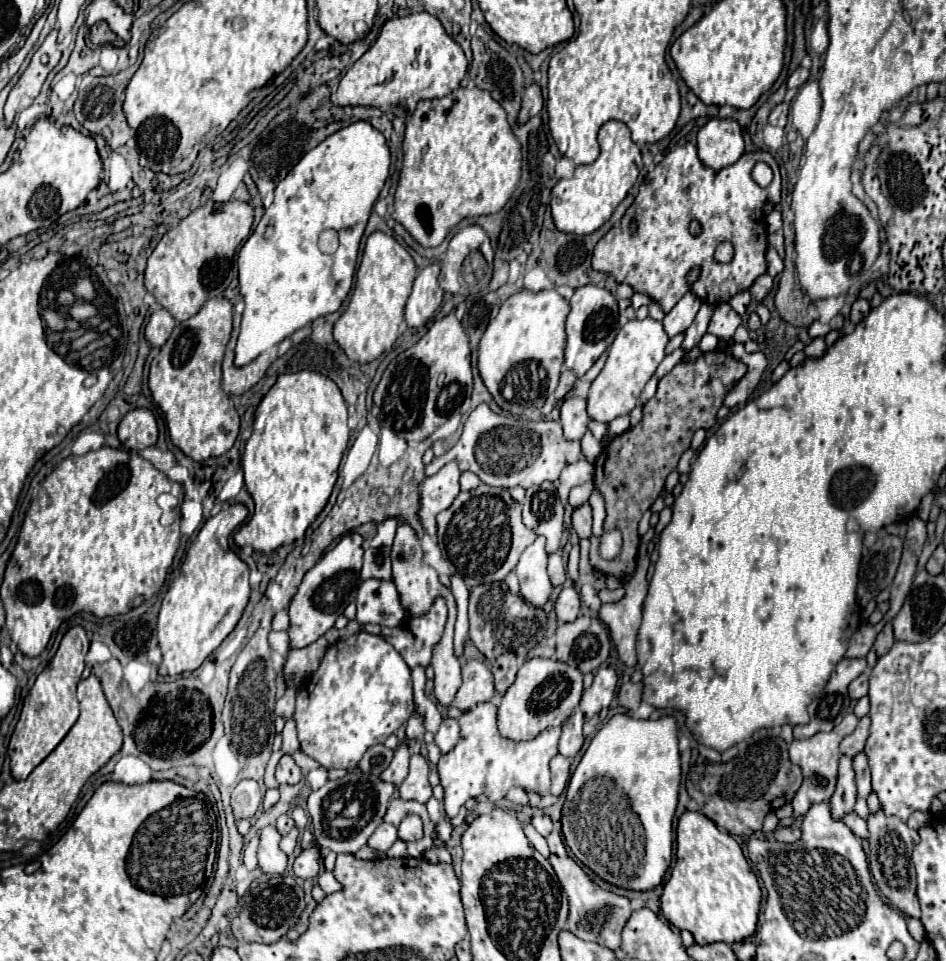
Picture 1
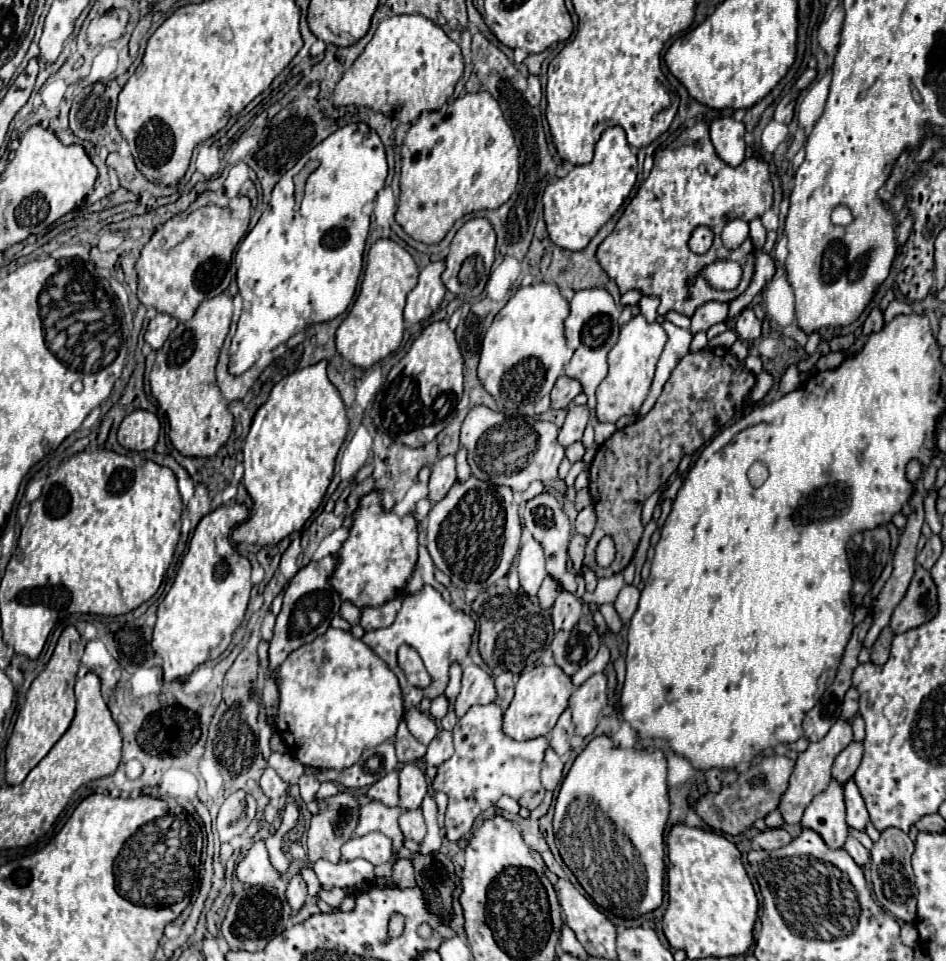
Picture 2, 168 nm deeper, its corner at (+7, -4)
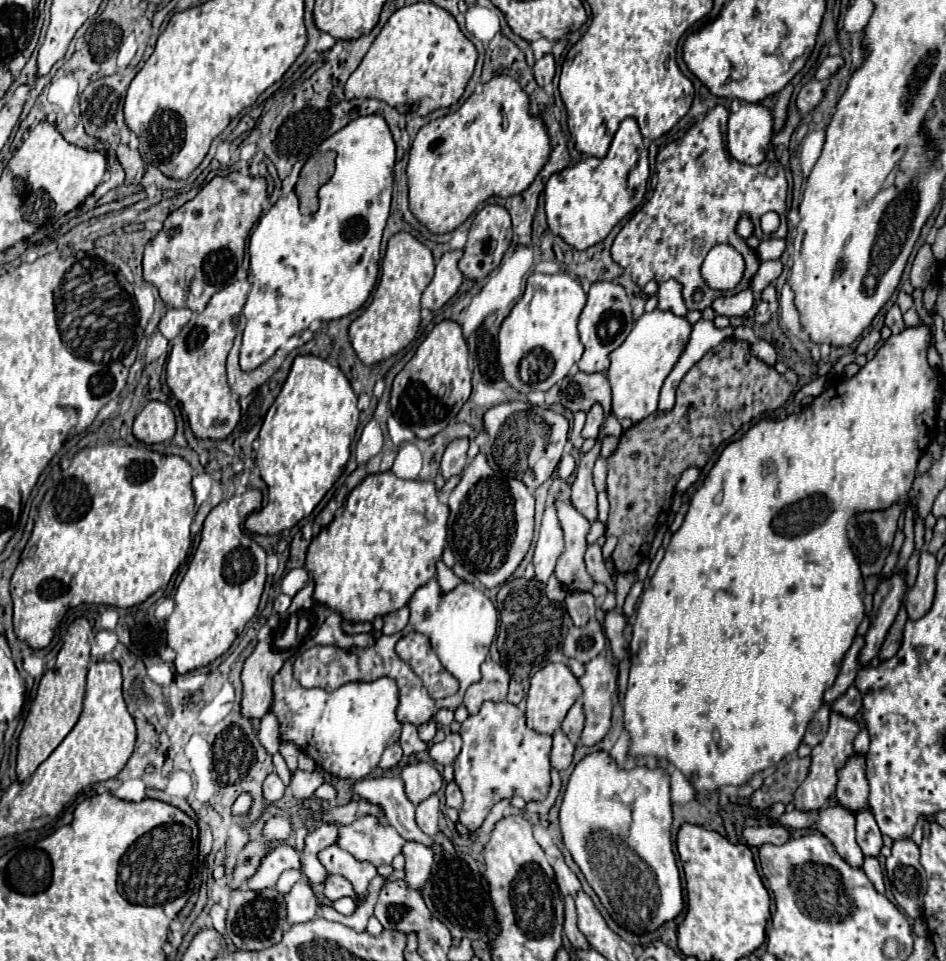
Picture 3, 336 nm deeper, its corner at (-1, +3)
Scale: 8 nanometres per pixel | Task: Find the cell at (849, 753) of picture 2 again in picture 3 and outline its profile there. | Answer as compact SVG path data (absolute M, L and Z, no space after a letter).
M853 755L841 769L839 769L839 783L837 783L837 799L841 807L851 813L859 813L867 809L869 797L869 783L865 779L865 757Z

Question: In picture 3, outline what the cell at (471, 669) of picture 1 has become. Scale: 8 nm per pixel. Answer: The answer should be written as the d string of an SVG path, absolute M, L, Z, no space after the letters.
M487 659L481 665L481 673L483 673L483 679L479 683L473 683L467 689L463 699L463 705L469 711L469 715L479 713L479 707L483 701L505 701L507 697L511 675L499 663Z

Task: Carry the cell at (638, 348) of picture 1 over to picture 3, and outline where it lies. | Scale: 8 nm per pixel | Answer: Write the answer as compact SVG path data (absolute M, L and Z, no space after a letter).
M655 309L639 317L627 339L611 353L611 367L607 371L613 389L613 413L617 419L629 417L637 423L657 411L661 385L685 351L689 333L691 323L685 317L673 315L673 311Z

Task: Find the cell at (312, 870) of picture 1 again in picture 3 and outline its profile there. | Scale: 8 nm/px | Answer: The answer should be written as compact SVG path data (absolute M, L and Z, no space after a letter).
M303 879L293 885L289 895L285 895L285 903L287 903L287 923L289 925L311 921L317 913L317 899L311 891L311 885Z

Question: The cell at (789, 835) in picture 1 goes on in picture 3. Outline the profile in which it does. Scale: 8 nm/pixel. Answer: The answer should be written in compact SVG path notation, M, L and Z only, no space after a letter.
M759 825L759 827L745 827L743 837L749 847L761 847L765 843L783 845L789 841L789 833L783 825Z

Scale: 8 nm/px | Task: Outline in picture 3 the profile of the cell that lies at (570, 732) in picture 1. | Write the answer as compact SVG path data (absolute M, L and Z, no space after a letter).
M577 699L577 701L573 703L573 707L569 709L569 713L565 715L561 729L565 731L565 735L567 735L573 743L579 743L579 737L581 737L581 731L583 731L583 723L585 723L583 703L581 703L581 699Z

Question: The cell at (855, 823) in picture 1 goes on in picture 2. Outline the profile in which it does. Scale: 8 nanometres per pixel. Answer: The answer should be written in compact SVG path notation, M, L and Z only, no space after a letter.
M847 836L847 840L845 840L845 850L851 854L851 858L853 858L859 866L863 866L863 864L869 860L869 850L867 850L857 838L853 838L853 836Z

